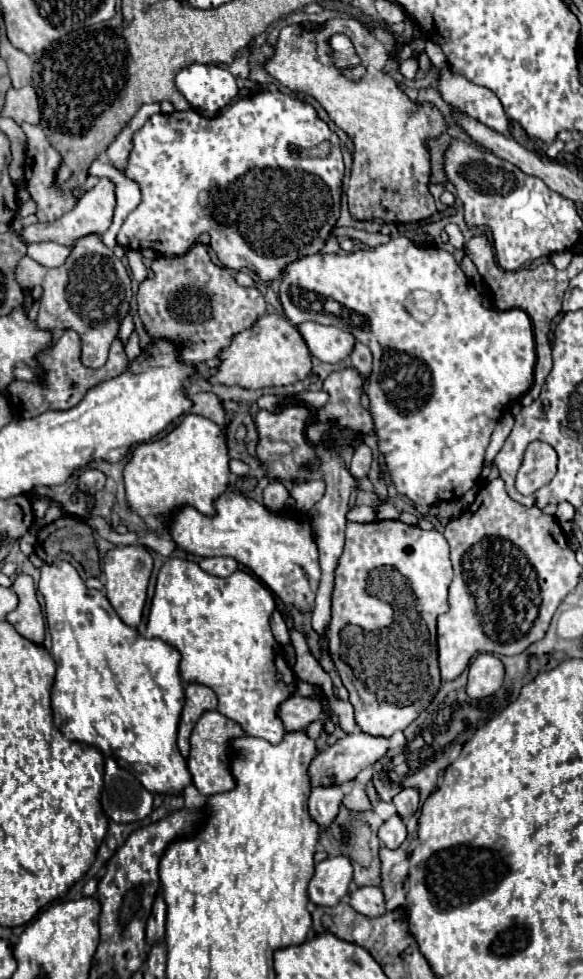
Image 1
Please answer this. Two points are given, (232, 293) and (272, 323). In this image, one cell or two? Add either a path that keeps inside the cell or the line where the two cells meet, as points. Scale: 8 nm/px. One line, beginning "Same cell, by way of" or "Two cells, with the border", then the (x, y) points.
Two cells, with the border (219, 354), (231, 345), (233, 338), (237, 334), (252, 328), (261, 318), (264, 318), (268, 311)

